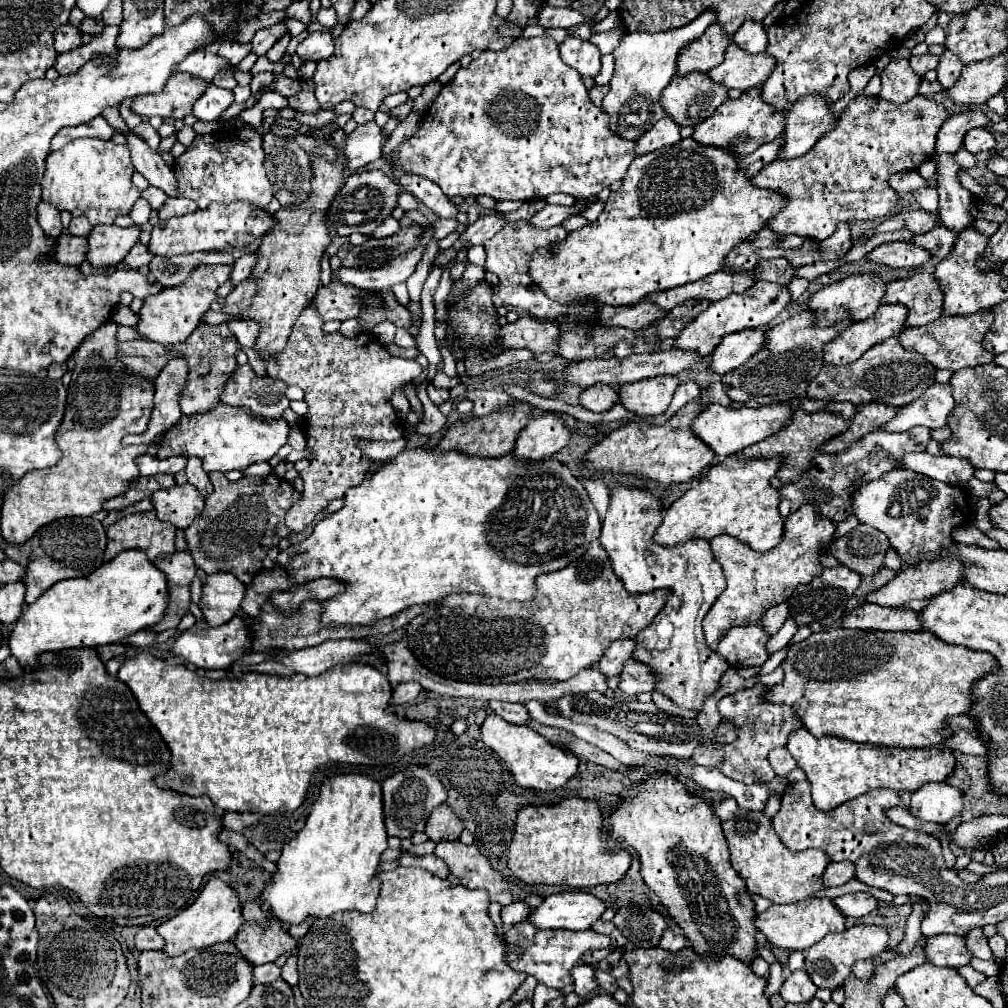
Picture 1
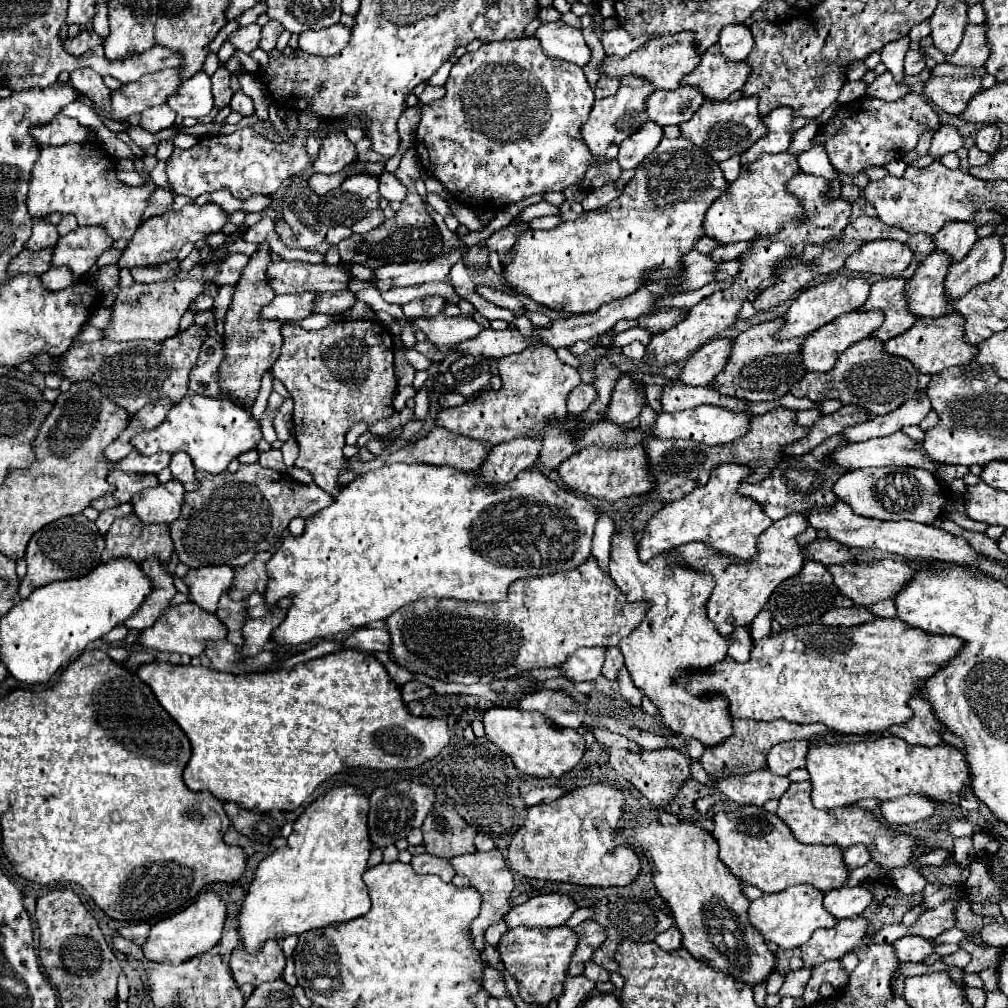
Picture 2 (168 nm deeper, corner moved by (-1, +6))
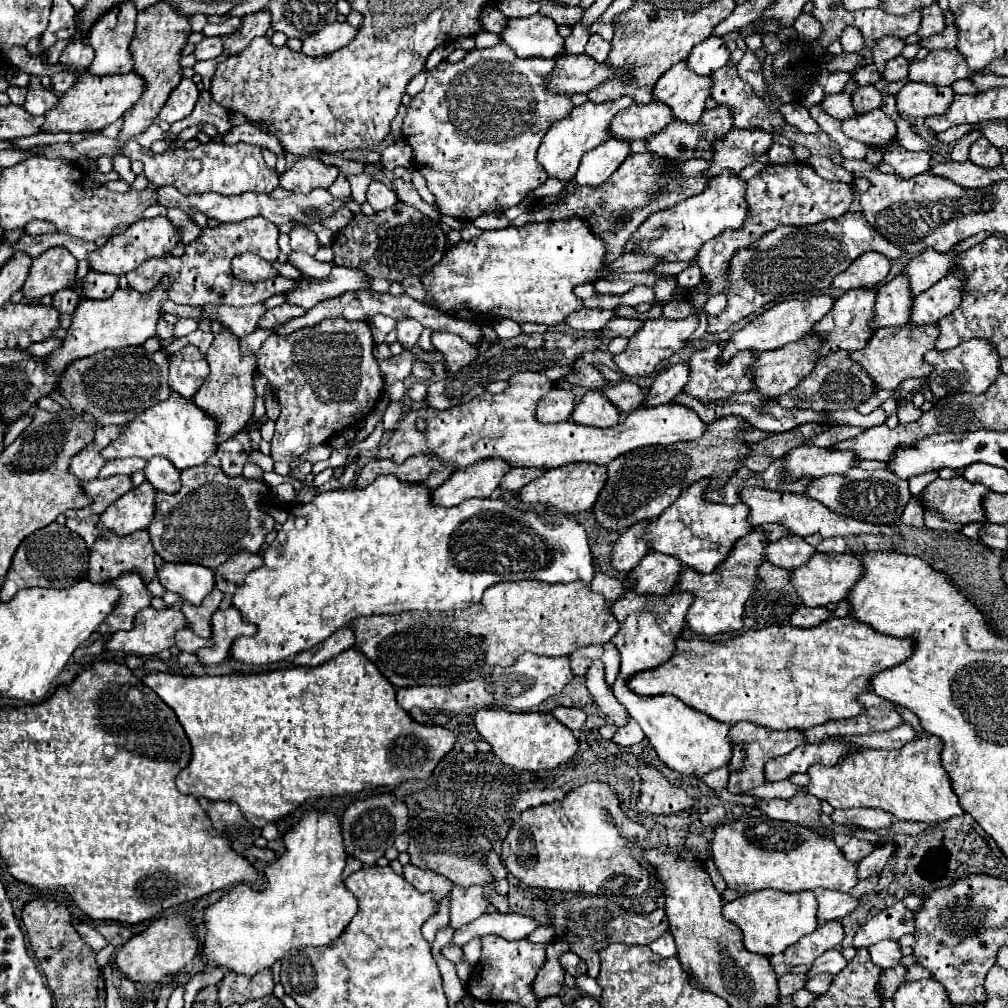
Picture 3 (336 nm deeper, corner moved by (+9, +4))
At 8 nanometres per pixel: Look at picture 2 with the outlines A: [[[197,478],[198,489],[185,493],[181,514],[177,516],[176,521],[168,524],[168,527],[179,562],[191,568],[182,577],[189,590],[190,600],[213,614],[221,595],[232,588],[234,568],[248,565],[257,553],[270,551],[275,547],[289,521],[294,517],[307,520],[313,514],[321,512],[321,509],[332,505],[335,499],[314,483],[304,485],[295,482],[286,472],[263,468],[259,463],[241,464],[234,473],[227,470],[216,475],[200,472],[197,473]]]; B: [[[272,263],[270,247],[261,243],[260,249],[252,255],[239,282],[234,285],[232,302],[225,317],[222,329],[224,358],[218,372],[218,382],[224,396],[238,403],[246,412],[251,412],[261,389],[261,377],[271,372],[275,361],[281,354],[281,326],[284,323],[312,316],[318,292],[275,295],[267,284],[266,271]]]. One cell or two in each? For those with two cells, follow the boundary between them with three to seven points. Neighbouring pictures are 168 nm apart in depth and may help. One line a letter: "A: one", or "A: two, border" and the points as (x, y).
A: two, border (233, 568), (228, 564), (208, 564), (191, 569)
B: two, border (275, 295), (260, 310), (259, 314), (263, 318), (278, 320), (282, 323)

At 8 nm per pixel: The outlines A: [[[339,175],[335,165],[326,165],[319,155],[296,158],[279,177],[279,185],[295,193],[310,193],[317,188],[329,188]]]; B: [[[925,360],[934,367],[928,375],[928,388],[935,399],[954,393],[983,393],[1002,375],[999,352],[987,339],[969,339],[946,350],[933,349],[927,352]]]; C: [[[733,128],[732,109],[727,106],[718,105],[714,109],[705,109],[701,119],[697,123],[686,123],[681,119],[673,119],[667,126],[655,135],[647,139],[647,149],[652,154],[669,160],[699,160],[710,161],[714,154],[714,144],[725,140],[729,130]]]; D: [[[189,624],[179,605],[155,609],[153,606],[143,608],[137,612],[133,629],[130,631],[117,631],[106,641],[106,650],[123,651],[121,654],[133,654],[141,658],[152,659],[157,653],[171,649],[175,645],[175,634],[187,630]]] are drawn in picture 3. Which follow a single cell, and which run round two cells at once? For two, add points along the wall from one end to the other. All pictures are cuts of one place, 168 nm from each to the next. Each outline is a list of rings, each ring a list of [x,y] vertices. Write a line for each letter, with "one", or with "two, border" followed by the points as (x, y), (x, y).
A: one
B: one
C: one
D: one

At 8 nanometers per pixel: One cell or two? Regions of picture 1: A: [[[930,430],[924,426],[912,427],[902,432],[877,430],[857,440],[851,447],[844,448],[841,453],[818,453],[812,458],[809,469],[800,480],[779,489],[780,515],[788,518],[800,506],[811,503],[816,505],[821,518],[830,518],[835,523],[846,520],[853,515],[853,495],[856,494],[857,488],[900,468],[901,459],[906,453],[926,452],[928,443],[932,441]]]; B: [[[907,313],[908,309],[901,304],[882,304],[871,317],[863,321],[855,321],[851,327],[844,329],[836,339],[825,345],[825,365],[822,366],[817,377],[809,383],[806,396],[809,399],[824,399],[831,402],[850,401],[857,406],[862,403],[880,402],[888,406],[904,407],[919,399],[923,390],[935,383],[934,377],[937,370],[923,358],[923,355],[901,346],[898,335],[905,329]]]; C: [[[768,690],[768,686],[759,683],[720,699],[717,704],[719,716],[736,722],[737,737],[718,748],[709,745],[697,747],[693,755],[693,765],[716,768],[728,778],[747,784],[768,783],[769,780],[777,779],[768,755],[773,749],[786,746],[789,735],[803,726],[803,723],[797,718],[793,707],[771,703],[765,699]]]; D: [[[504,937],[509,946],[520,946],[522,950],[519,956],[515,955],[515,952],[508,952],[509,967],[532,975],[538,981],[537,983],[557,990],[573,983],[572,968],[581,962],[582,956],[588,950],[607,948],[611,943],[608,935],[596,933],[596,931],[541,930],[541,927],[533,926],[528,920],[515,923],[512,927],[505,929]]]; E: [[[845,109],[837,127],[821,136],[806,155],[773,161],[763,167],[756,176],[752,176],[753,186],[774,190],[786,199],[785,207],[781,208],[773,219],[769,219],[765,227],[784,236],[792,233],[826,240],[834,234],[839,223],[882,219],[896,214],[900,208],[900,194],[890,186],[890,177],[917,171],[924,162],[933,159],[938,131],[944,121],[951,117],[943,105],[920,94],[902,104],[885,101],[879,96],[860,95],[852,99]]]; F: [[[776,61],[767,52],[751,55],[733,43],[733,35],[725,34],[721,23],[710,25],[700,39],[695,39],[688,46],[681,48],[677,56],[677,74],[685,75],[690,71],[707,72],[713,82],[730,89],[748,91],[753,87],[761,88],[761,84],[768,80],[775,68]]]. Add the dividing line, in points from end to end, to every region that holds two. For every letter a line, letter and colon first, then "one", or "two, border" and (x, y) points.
A: one
B: two, border (897, 337), (892, 336), (877, 342), (851, 362), (825, 364)
C: one
D: one
E: one
F: two, border (732, 41), (725, 49), (722, 62), (706, 71)

